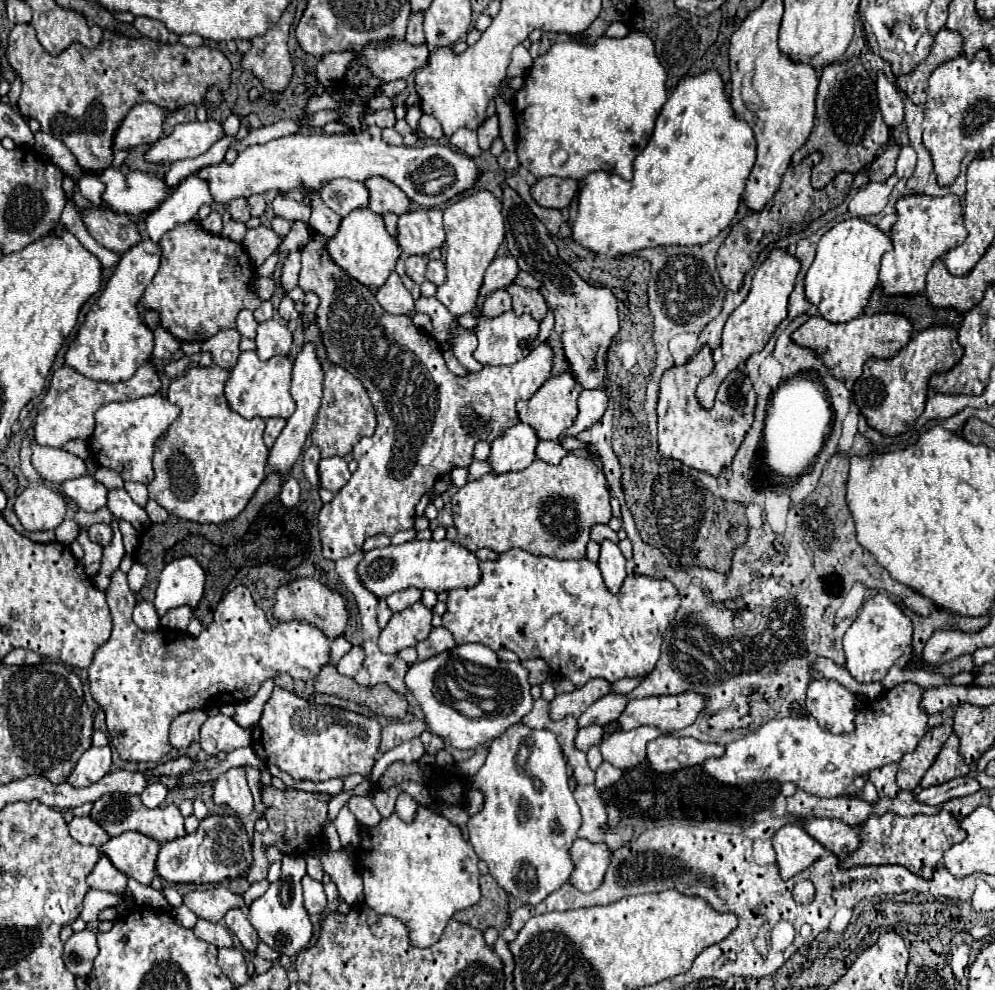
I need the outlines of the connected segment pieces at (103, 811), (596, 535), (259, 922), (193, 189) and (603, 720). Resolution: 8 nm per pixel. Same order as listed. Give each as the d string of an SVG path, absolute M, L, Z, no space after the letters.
M114 792L114 794L108 794L108 796L102 796L100 800L94 802L94 808L90 812L90 818L96 820L96 824L100 824L110 836L120 836L122 832L128 832L128 830L134 830L134 832L142 832L158 842L168 842L168 840L174 840L174 838L180 838L180 836L186 836L186 830L184 830L184 816L180 814L178 806L174 804L168 804L168 806L162 806L162 808L144 808L140 804L140 798L138 796L130 796L130 794L120 794L120 792Z
M594 524L594 526L592 526L592 532L590 532L590 538L596 540L598 544L600 544L602 540L606 540L606 538L610 538L612 542L618 544L618 536L616 536L616 532L614 532L608 524Z
M284 856L282 858L282 876L278 882L272 882L266 894L254 900L248 908L248 920L258 932L258 938L280 954L294 956L304 950L312 938L312 924L308 912L302 904L302 886L300 880L306 874L306 862L302 856Z
M192 174L156 212L150 212L144 218L148 238L152 242L158 242L162 234L172 230L174 226L190 222L198 214L198 208L202 204L212 204L212 196L208 192L208 184Z
M606 694L600 700L596 700L582 716L578 716L578 728L590 726L590 724L604 726L608 722L614 722L622 714L622 710L626 708L626 704L628 704L626 696Z

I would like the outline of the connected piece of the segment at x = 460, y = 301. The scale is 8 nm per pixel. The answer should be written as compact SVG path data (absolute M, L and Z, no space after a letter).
M476 192L466 196L444 210L444 232L446 232L446 270L448 278L438 286L436 298L454 314L462 316L474 310L478 290L482 286L484 272L494 260L498 246L504 240L504 218L500 200L488 192Z

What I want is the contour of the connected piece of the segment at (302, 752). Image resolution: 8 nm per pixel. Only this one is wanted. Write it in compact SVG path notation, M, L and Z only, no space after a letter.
M274 688L254 734L256 738L252 742L258 756L288 772L294 780L312 782L346 778L354 772L362 776L370 774L380 746L380 724L376 718L366 718L334 706L310 704L282 688Z

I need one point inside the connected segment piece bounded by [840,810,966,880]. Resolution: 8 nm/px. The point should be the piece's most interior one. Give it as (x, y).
(918, 842)

